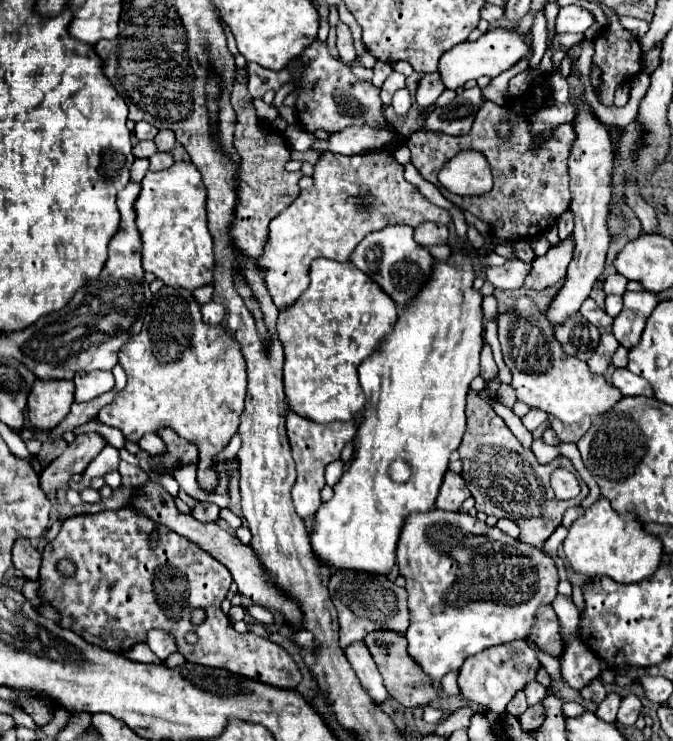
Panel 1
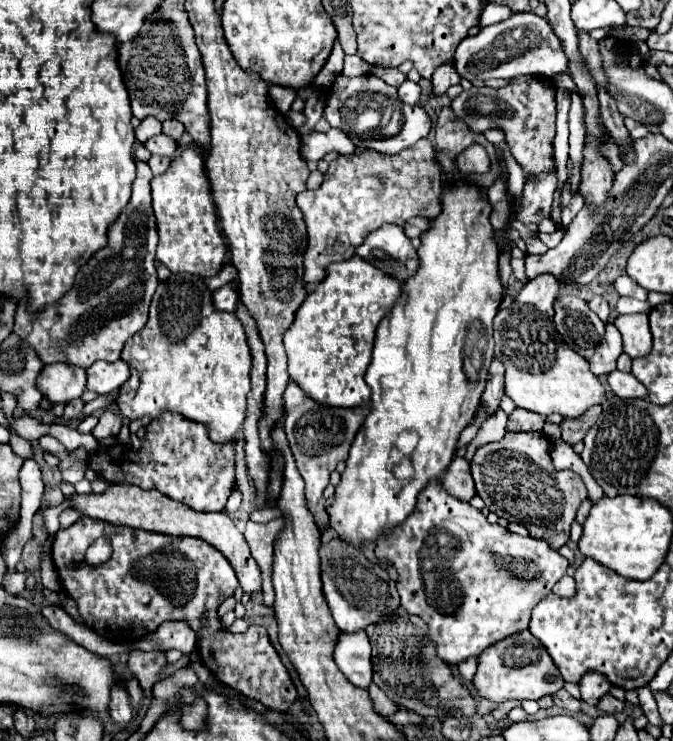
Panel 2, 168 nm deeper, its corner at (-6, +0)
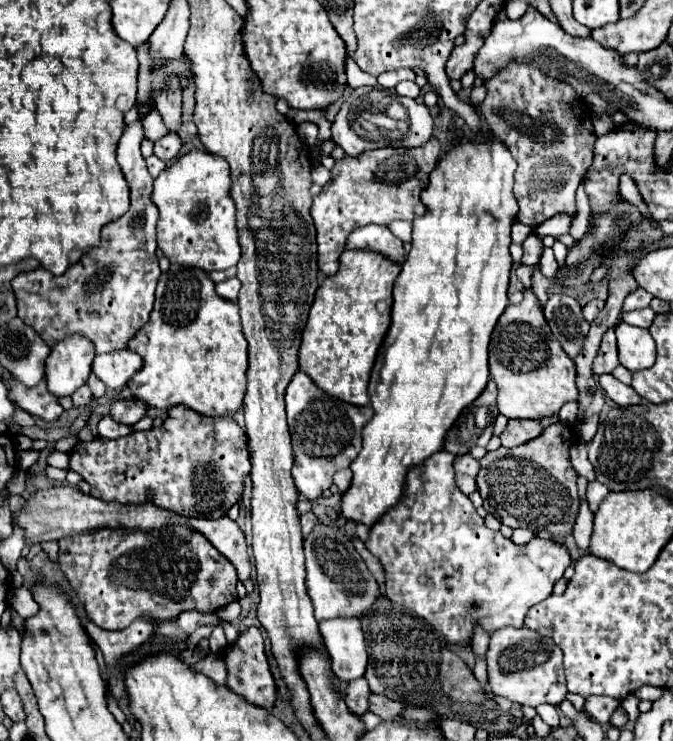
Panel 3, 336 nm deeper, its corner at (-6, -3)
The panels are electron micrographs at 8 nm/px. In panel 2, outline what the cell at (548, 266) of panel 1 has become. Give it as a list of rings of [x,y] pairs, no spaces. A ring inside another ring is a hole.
[[[542,274],[524,284],[520,294],[508,308],[498,310],[494,318],[494,356],[504,364],[504,392],[516,404],[536,414],[558,412],[564,418],[576,418],[594,404],[606,400],[604,386],[590,374],[586,358],[576,354],[568,344],[548,340],[548,326],[554,318],[554,298],[558,296],[558,282],[550,274]]]

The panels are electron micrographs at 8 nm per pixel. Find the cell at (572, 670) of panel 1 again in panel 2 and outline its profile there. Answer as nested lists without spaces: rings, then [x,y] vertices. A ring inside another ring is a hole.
[[[590,672],[590,674],[584,674],[582,682],[580,682],[580,692],[582,692],[582,700],[596,706],[600,702],[602,696],[608,694],[610,690],[610,682],[606,678],[602,678],[602,674],[598,672]]]

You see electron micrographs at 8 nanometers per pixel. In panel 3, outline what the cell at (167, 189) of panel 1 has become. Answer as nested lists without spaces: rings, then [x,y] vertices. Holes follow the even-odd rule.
[[[192,149],[178,157],[154,179],[152,201],[160,211],[158,249],[170,263],[198,267],[206,273],[234,267],[240,257],[234,201],[230,197],[230,171],[222,157]]]

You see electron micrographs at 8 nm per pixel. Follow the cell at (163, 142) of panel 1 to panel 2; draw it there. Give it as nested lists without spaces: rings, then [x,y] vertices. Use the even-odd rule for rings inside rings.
[[[166,120],[164,122],[164,134],[172,136],[174,140],[178,140],[182,136],[182,132],[184,132],[184,124],[182,122],[178,122],[178,120]]]

